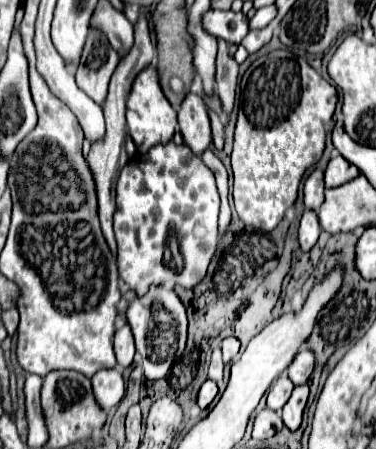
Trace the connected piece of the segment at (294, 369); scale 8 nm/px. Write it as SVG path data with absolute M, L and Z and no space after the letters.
M302 347L302 349L296 353L296 357L294 357L294 361L290 363L290 367L288 367L290 381L292 381L294 385L304 385L304 383L308 381L310 373L312 373L312 367L314 367L314 355L312 355L310 349Z

